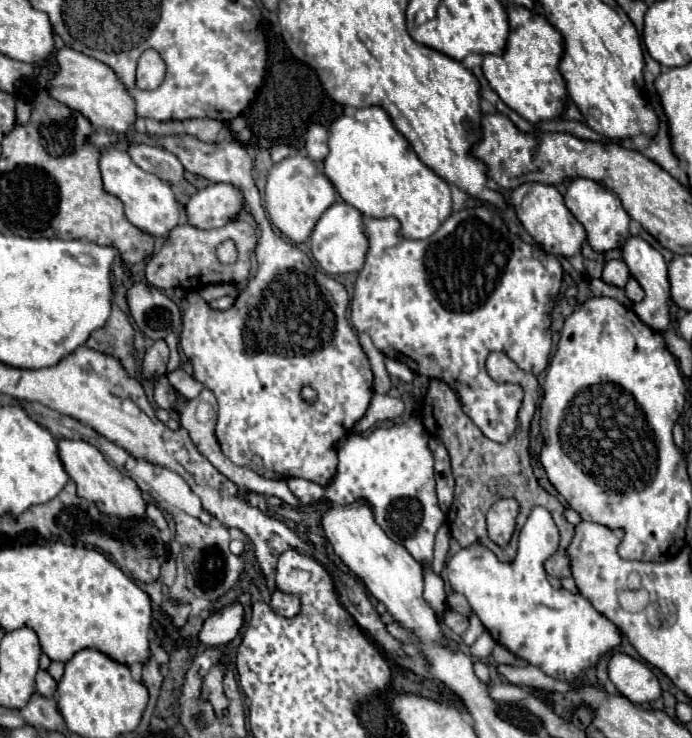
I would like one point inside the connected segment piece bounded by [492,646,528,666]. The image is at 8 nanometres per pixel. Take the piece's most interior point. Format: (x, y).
(501, 656)

